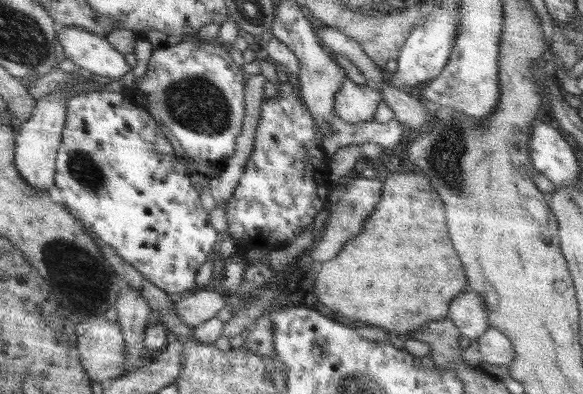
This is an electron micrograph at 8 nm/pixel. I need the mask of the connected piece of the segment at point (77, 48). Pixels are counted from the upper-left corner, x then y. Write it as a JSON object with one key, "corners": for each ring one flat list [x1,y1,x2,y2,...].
{"corners":[[58,27,55,40,60,42,66,58,102,81,121,80,132,69,124,54,117,51,106,38,83,28]]}

